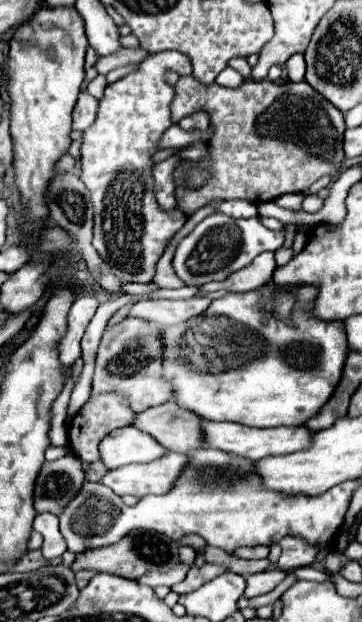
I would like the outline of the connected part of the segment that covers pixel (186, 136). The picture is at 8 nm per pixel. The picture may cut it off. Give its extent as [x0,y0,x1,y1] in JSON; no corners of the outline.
[161,124,213,148]

